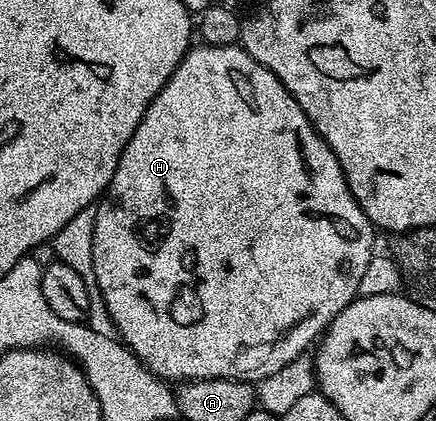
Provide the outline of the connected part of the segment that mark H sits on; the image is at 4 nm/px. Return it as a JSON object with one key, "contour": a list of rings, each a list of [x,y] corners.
{"contour":[[[194,44],[184,56],[184,60],[180,60],[176,72],[172,72],[172,76],[164,84],[164,88],[160,88],[158,95],[148,104],[140,124],[136,124],[136,132],[132,132],[132,140],[128,140],[128,144],[124,144],[124,152],[116,164],[116,172],[96,206],[95,231],[92,234],[92,266],[95,269],[96,284],[100,296],[103,297],[104,308],[108,310],[108,316],[115,324],[117,337],[125,342],[126,347],[141,360],[142,365],[147,366],[159,378],[163,380],[171,380],[170,378],[178,378],[177,380],[234,378],[238,382],[257,384],[264,381],[272,373],[278,372],[280,368],[284,368],[284,364],[288,364],[307,353],[326,333],[326,329],[330,327],[330,321],[340,312],[344,312],[344,308],[349,302],[359,297],[360,279],[368,268],[368,260],[373,258],[376,253],[374,234],[376,235],[376,227],[370,223],[368,216],[364,216],[360,204],[356,204],[356,200],[348,188],[348,180],[340,168],[340,160],[336,160],[332,148],[328,148],[328,144],[316,132],[316,128],[308,120],[308,116],[304,116],[300,104],[296,104],[296,100],[290,95],[288,88],[284,88],[284,84],[280,84],[278,77],[256,60],[252,60],[250,53],[242,49],[241,45],[208,46]]]}

